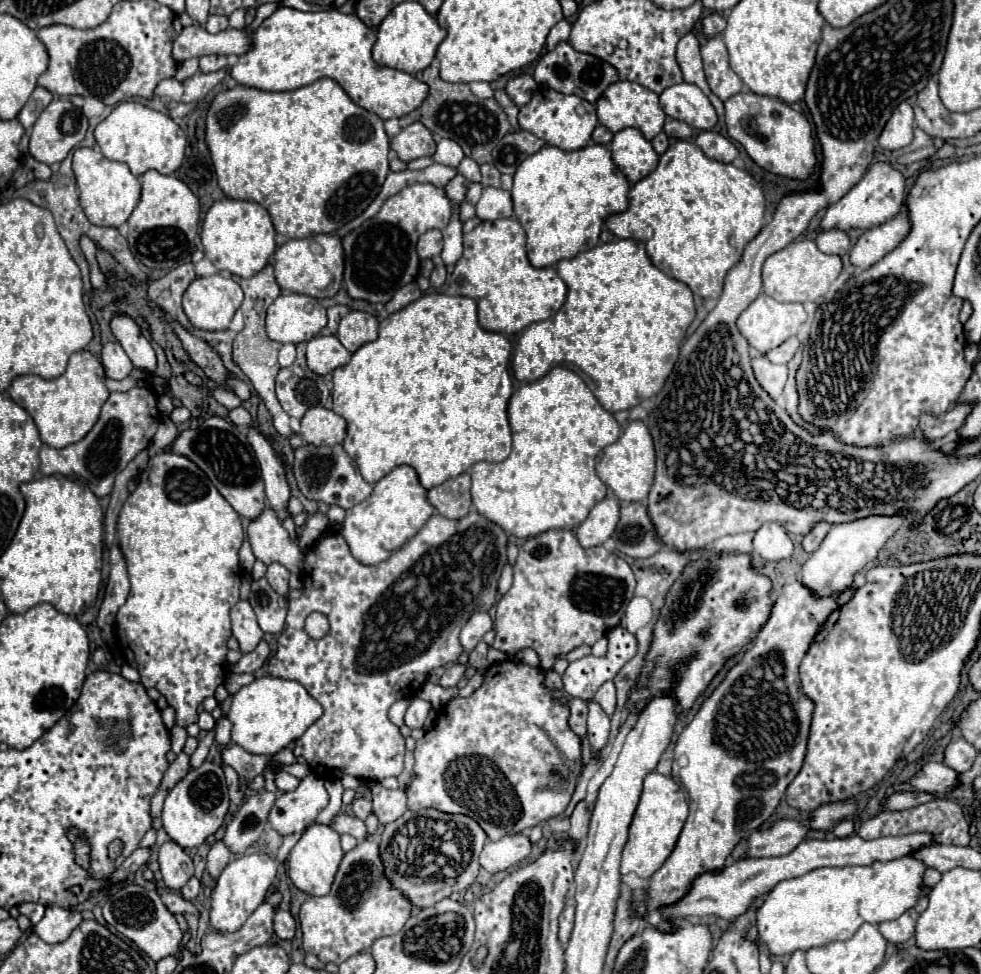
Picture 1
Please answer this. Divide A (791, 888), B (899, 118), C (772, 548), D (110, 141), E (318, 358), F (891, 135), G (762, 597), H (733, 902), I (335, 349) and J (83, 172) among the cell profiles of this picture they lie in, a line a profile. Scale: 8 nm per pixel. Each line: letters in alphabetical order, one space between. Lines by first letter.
A
B F
C
D
E I
G
H
J

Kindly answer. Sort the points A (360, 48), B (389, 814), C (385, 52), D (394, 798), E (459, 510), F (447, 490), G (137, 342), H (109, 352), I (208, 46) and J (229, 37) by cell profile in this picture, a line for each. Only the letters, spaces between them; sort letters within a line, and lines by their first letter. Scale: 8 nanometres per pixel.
A
B D
C
E F
G
H
I J

